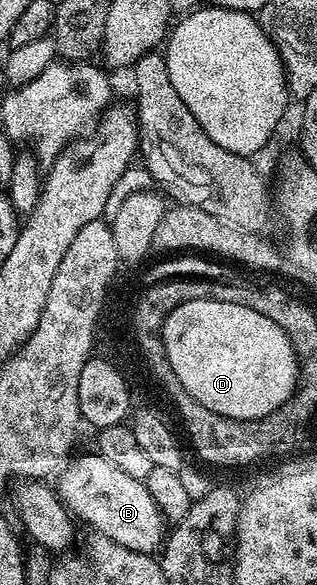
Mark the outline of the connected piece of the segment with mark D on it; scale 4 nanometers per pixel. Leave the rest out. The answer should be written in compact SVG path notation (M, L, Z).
M212 299L180 303L180 307L173 309L162 325L162 341L168 363L188 394L221 417L259 420L281 408L298 385L300 357L288 335L272 319L249 307Z

